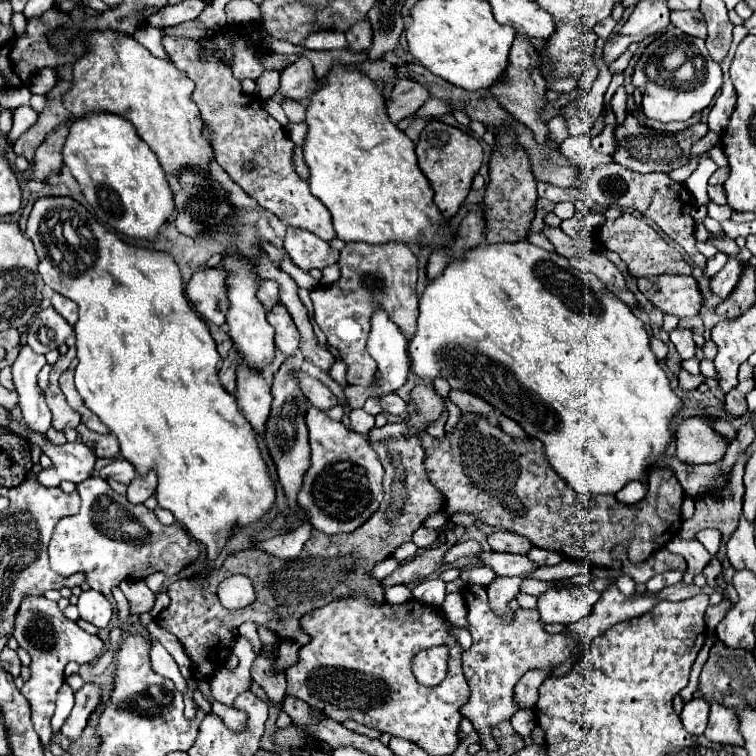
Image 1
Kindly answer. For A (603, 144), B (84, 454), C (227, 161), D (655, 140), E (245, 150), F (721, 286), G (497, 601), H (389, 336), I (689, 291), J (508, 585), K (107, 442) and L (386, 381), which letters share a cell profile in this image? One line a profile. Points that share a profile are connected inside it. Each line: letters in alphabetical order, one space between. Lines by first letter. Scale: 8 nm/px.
A
B
C E
D
F
G J
H L
I
K

